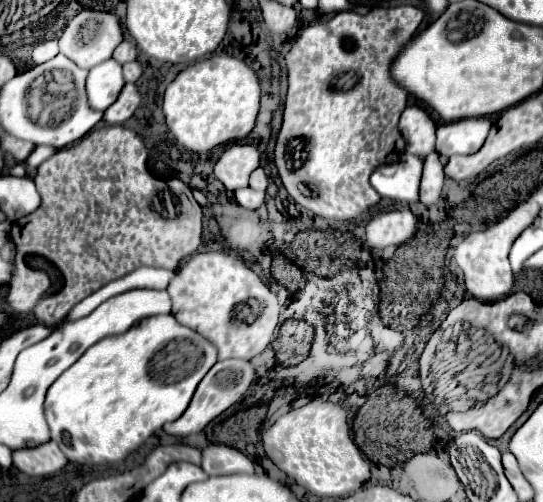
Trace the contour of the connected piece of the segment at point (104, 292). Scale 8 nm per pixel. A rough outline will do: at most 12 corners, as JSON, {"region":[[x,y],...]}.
{"region":[[139,267],[77,303],[67,319],[85,317],[127,289],[165,289],[175,272]]}

